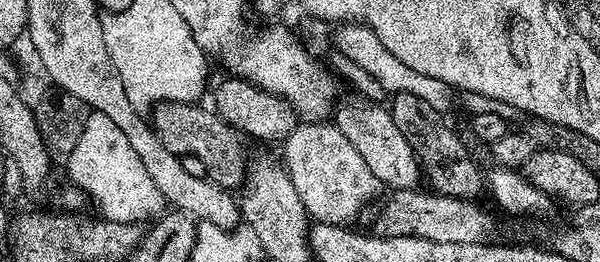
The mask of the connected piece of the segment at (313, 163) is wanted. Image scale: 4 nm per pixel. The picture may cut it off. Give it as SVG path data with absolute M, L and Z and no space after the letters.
M322 121L320 123L302 122L297 128L285 138L283 144L285 159L283 166L291 185L295 185L295 193L299 193L299 201L303 201L305 214L310 220L319 223L330 223L331 225L349 225L361 215L361 210L383 191L383 185L375 173L371 173L371 168L363 157L355 150L355 145L343 137L343 133L332 122Z

